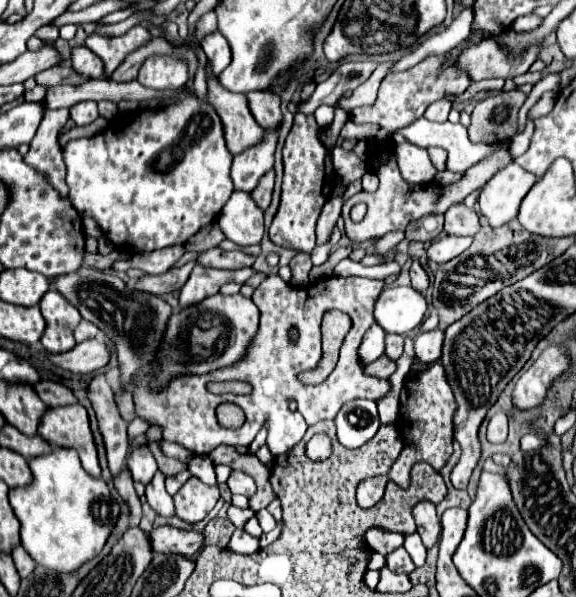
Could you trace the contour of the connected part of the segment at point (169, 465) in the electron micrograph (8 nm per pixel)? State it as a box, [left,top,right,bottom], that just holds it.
[148,440,186,476]

